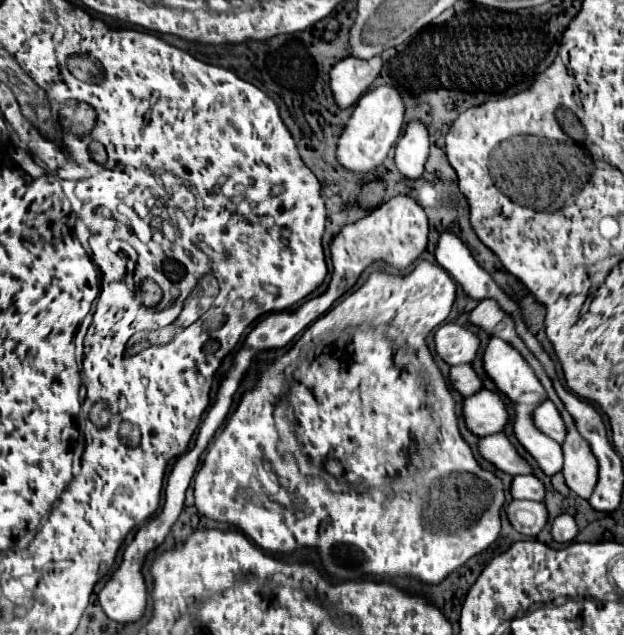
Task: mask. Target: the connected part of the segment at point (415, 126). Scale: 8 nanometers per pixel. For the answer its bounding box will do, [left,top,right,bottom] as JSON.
[395,119,429,179]

